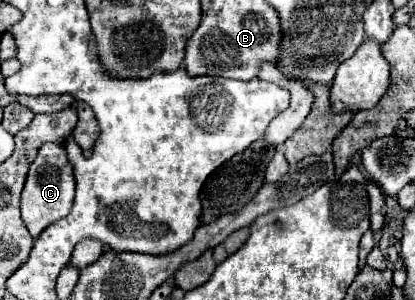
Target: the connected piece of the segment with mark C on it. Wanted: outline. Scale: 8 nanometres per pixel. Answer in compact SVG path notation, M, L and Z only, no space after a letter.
M44 143L30 165L28 179L22 191L22 219L32 237L38 237L50 223L66 217L74 201L74 173L62 143Z

